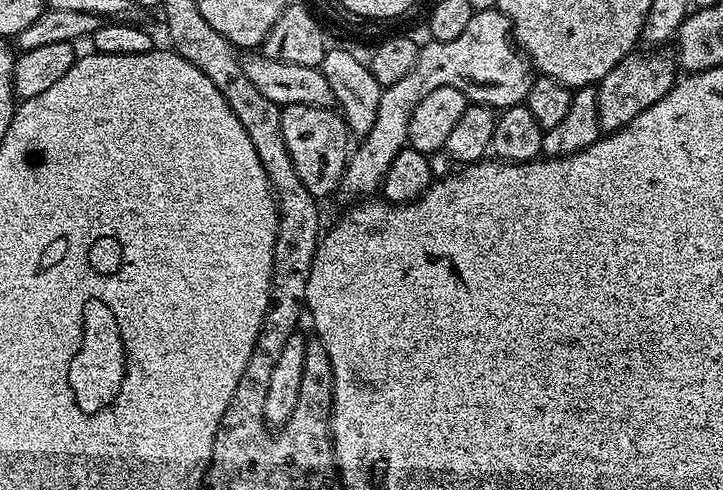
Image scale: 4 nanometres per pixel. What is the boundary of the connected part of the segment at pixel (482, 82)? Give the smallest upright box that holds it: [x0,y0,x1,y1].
[338,8,534,202]

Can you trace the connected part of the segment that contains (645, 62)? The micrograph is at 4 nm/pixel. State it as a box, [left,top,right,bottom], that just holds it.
[595,50,678,133]

